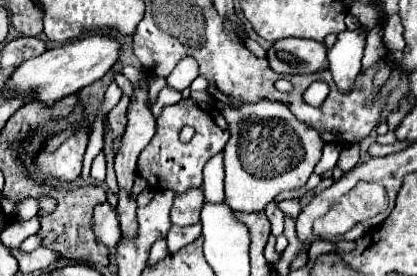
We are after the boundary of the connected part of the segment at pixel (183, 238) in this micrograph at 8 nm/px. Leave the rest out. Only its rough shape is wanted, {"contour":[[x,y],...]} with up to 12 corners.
{"contour":[[200,224],[172,226],[166,236],[168,250],[176,252],[200,236]]}

